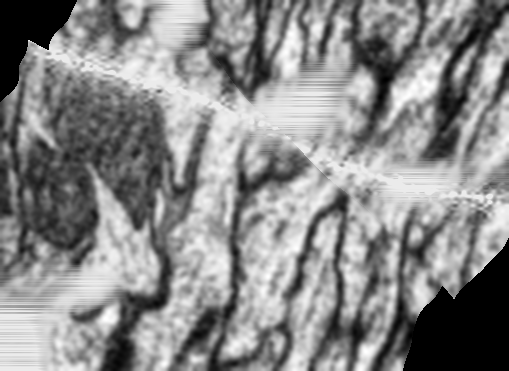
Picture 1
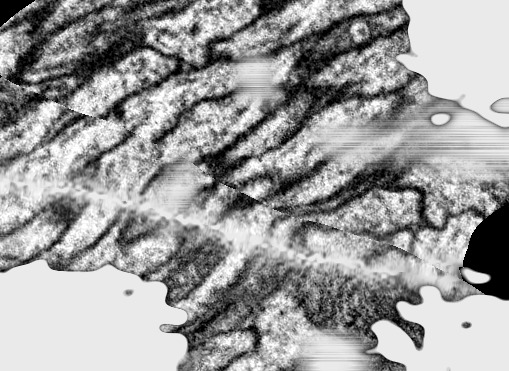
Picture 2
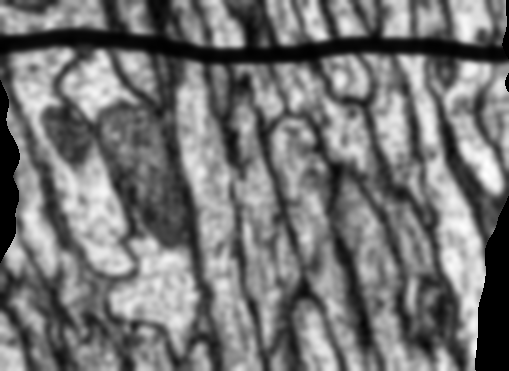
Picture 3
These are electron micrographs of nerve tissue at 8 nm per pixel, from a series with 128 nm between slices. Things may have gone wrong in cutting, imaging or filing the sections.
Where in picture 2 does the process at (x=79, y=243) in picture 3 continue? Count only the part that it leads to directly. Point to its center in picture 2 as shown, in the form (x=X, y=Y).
(x=324, y=306)

